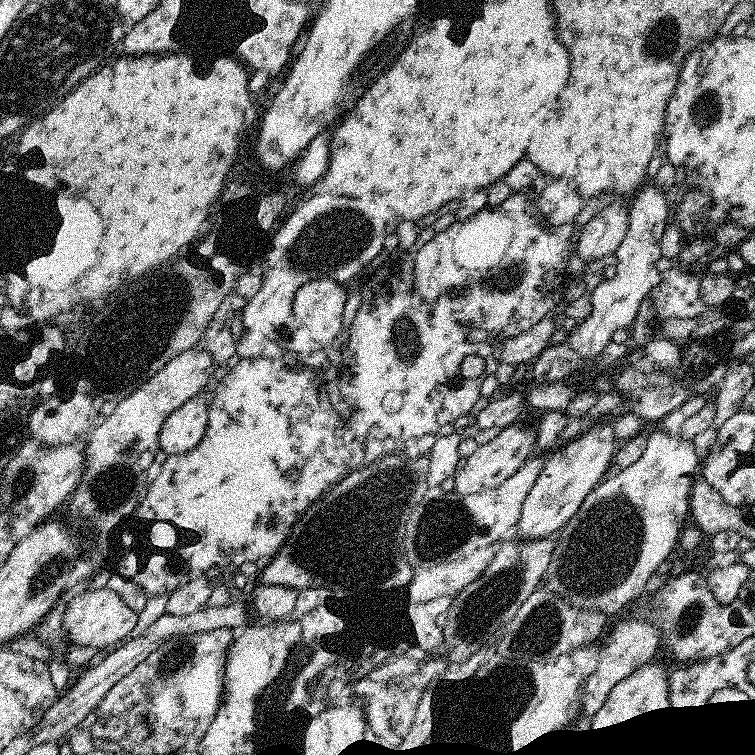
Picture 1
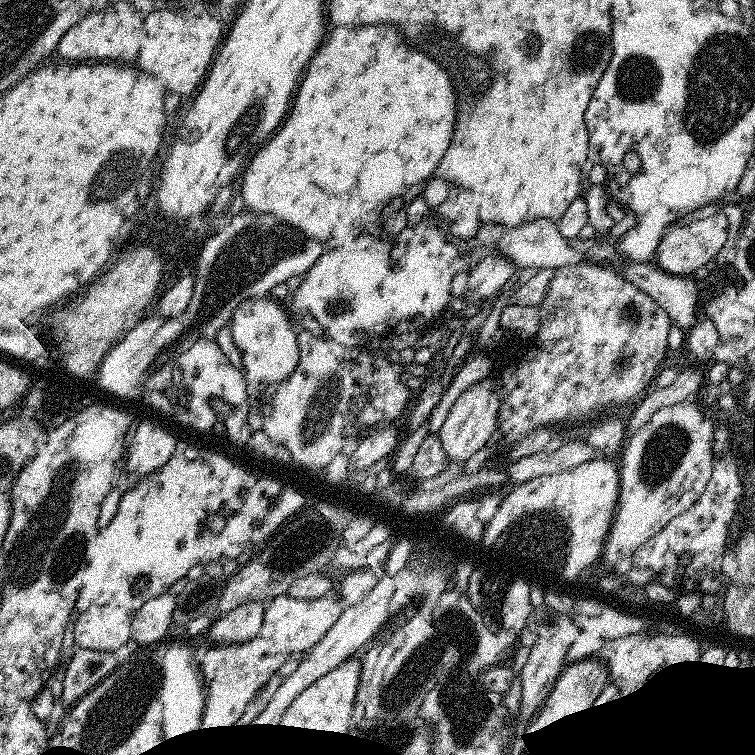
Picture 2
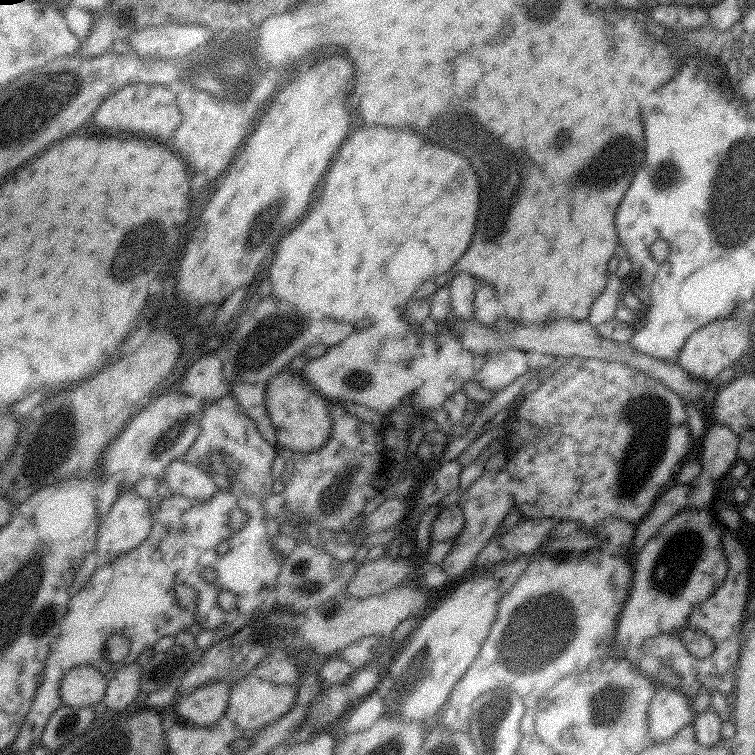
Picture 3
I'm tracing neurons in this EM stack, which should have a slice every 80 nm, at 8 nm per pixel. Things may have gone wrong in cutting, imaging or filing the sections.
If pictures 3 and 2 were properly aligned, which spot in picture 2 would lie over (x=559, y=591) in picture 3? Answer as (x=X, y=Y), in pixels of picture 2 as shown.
(x=535, y=520)

